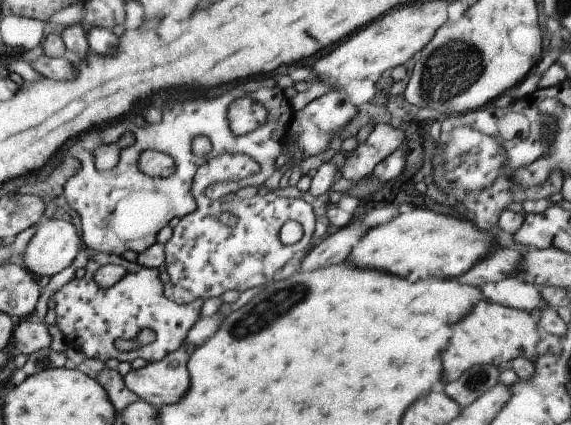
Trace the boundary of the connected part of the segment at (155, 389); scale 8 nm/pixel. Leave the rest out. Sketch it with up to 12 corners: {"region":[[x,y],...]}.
{"region":[[183,341],[161,361],[129,371],[124,384],[157,408],[189,387]]}

